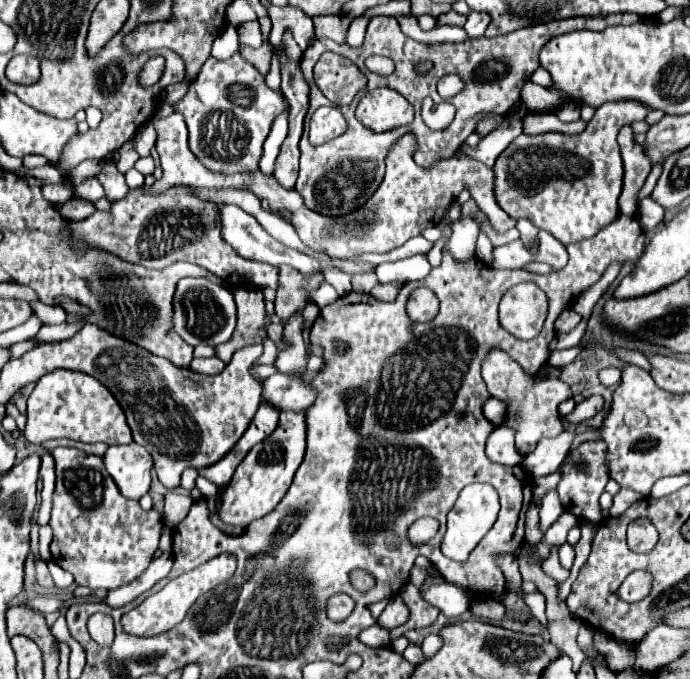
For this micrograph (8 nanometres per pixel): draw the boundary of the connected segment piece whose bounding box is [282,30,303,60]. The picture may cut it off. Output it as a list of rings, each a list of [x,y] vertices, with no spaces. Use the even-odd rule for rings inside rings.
[[[289,30],[284,32],[282,36],[282,43],[285,47],[285,53],[289,59],[296,60],[302,56],[303,51],[296,43],[292,33]]]

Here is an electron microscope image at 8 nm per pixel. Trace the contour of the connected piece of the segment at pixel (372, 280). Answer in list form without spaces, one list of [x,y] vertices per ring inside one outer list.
[[[375,272],[359,274],[359,276],[353,276],[351,282],[353,282],[353,290],[355,292],[369,292],[377,284],[377,276],[375,276]]]

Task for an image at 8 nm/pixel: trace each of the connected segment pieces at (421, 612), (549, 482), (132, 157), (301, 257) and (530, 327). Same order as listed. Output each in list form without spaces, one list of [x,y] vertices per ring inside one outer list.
[[[407,584],[403,588],[403,592],[399,592],[399,596],[409,608],[409,620],[403,626],[391,630],[391,642],[397,640],[399,636],[403,636],[405,630],[419,630],[419,628],[431,626],[437,620],[437,616],[439,616],[439,608],[431,606],[429,602],[425,602],[419,596],[419,592],[417,592],[417,588],[413,584]]]
[[[559,468],[557,472],[553,472],[553,474],[535,478],[535,480],[533,480],[533,496],[535,496],[537,500],[543,500],[549,490],[555,490],[555,486],[559,484],[559,480],[561,480],[561,468]]]
[[[131,136],[121,148],[119,148],[119,162],[117,162],[117,168],[121,174],[125,174],[129,168],[135,166],[137,162],[137,152],[135,152],[135,136]]]
[[[225,204],[221,208],[221,236],[223,240],[239,254],[239,256],[245,256],[249,260],[257,260],[257,262],[267,262],[267,264],[273,264],[273,266],[279,266],[279,264],[289,264],[293,266],[295,270],[299,270],[305,278],[311,278],[315,274],[321,274],[323,268],[321,268],[321,262],[317,258],[311,258],[299,250],[293,250],[281,242],[277,242],[271,234],[267,234],[263,230],[263,226],[251,216],[247,214],[245,210],[241,210],[239,206],[233,206],[233,204]]]
[[[517,284],[505,292],[499,304],[499,320],[517,338],[535,338],[545,322],[547,296],[535,284]]]

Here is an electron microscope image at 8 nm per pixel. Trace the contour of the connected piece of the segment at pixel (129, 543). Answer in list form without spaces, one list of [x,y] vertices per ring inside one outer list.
[[[55,448],[51,454],[57,466],[57,488],[53,494],[53,512],[49,522],[53,528],[53,560],[75,578],[75,584],[87,586],[91,590],[115,590],[139,578],[147,570],[155,550],[159,548],[164,525],[161,514],[154,508],[143,510],[135,500],[121,498],[119,488],[107,474],[101,456],[87,454],[77,448]]]

